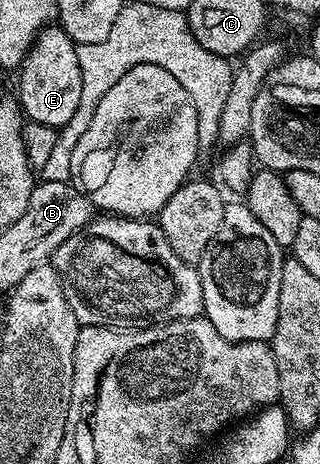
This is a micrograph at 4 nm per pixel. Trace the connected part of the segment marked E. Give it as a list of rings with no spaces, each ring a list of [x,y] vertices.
[[[57,25],[44,27],[18,71],[18,101],[25,117],[54,130],[64,127],[74,116],[82,91],[82,72],[78,47],[71,37]]]

